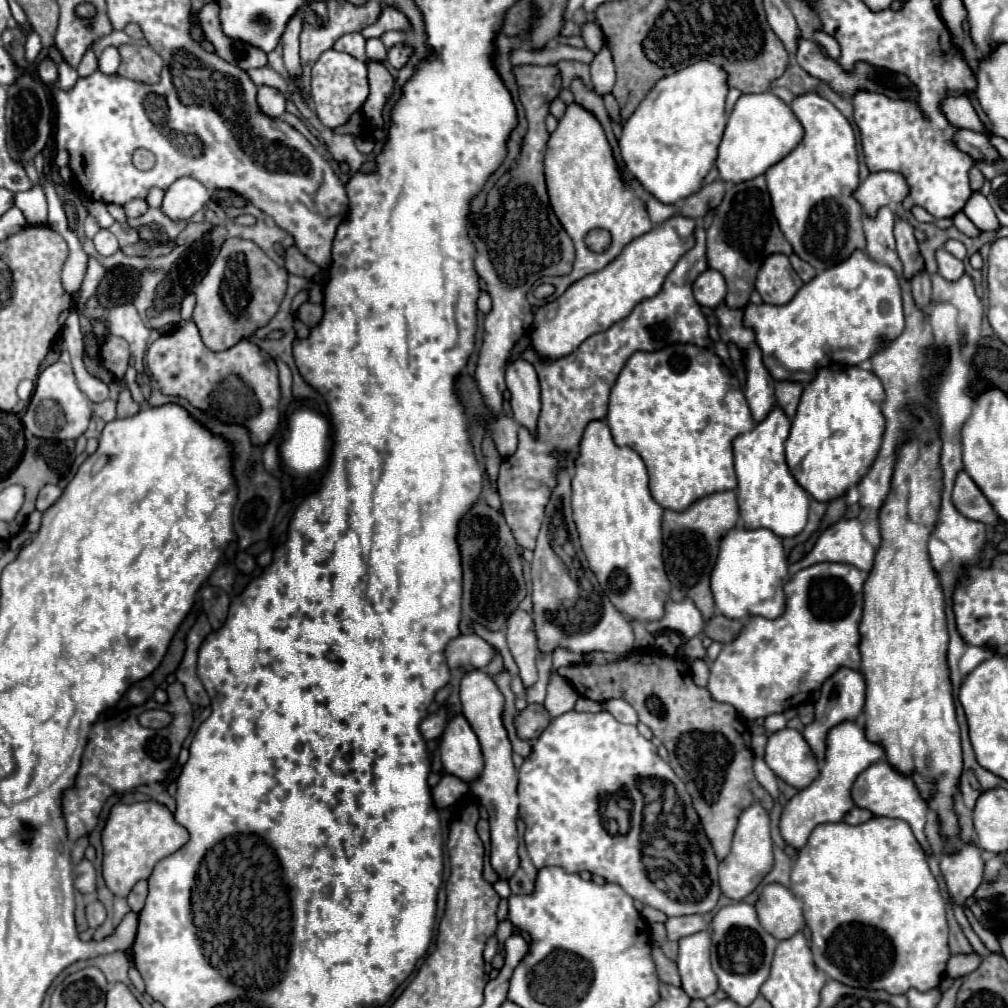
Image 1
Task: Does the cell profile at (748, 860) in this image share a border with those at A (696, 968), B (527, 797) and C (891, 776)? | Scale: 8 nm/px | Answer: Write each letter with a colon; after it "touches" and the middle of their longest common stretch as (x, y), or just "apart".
A: apart
B: touches (718, 880)
C: apart

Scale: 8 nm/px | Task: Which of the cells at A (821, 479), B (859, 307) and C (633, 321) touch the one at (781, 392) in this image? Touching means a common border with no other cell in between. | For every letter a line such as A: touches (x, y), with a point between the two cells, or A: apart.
A: touches (798, 403)
B: touches (790, 381)
C: apart

